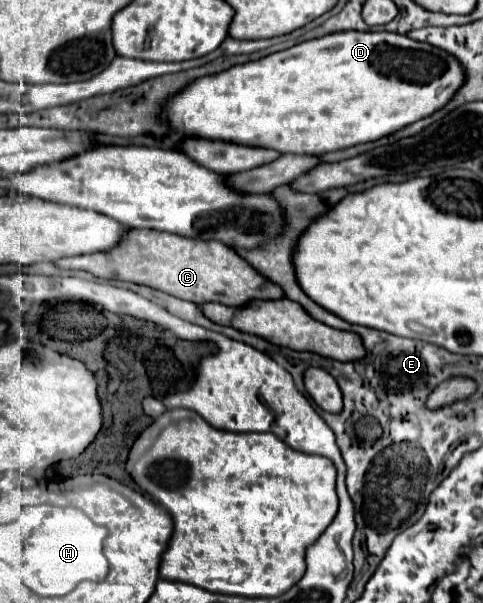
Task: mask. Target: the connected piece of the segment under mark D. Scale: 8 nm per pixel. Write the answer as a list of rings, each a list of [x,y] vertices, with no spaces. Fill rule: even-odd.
[[[334,32],[306,40],[262,60],[232,66],[216,76],[192,82],[164,108],[164,120],[172,130],[194,138],[240,142],[246,146],[274,148],[282,154],[326,154],[390,136],[444,108],[456,90],[464,86],[466,74],[460,62],[426,42],[394,32]]]

